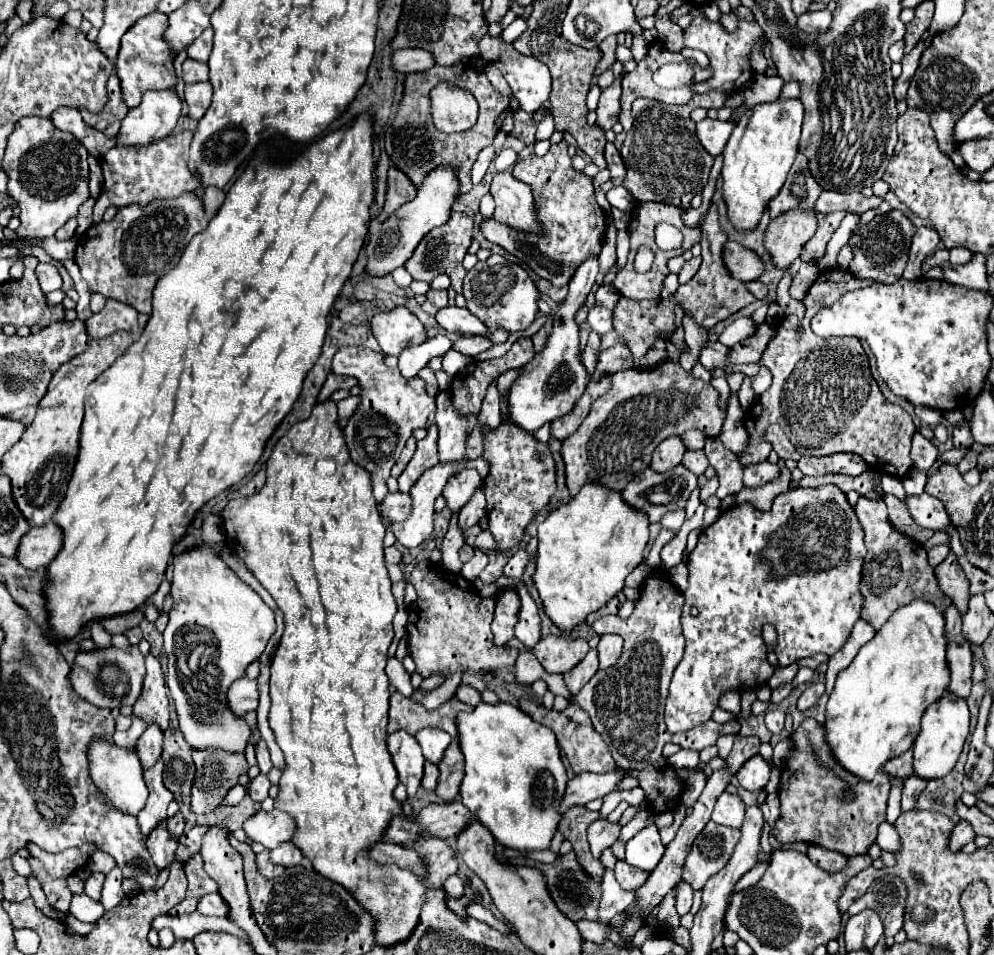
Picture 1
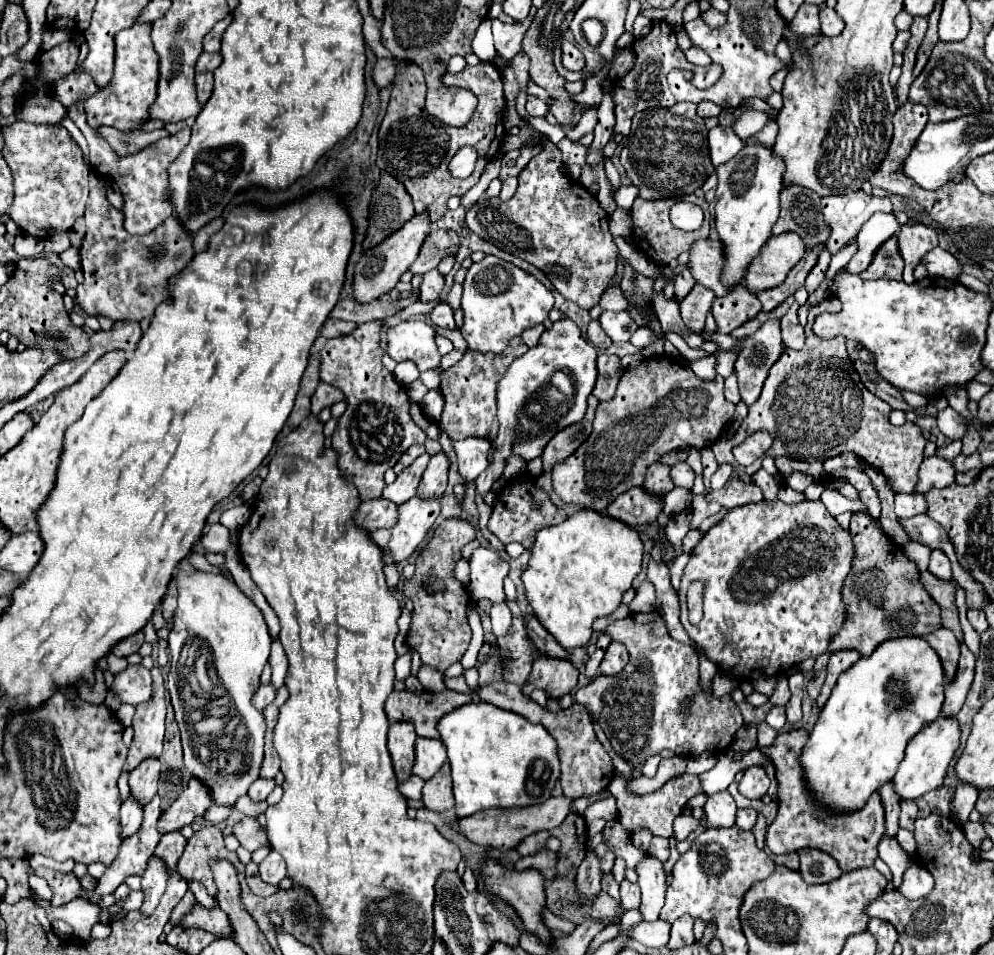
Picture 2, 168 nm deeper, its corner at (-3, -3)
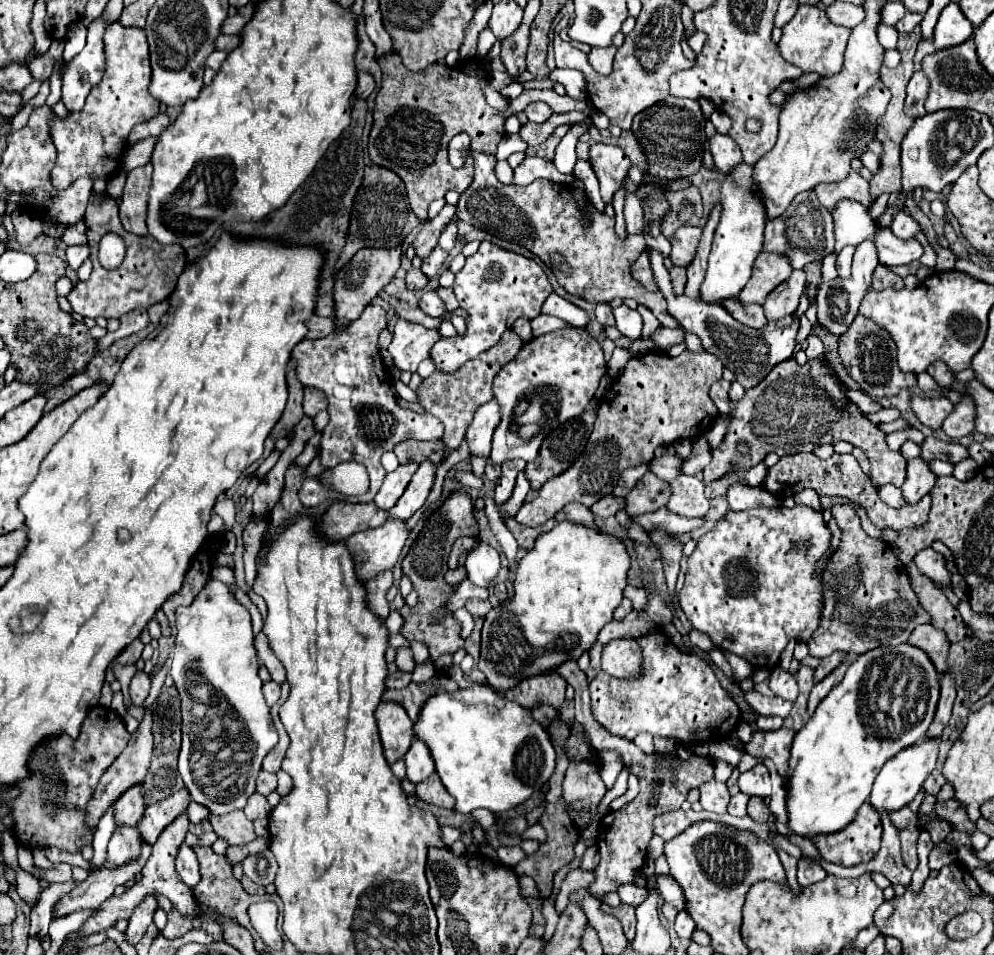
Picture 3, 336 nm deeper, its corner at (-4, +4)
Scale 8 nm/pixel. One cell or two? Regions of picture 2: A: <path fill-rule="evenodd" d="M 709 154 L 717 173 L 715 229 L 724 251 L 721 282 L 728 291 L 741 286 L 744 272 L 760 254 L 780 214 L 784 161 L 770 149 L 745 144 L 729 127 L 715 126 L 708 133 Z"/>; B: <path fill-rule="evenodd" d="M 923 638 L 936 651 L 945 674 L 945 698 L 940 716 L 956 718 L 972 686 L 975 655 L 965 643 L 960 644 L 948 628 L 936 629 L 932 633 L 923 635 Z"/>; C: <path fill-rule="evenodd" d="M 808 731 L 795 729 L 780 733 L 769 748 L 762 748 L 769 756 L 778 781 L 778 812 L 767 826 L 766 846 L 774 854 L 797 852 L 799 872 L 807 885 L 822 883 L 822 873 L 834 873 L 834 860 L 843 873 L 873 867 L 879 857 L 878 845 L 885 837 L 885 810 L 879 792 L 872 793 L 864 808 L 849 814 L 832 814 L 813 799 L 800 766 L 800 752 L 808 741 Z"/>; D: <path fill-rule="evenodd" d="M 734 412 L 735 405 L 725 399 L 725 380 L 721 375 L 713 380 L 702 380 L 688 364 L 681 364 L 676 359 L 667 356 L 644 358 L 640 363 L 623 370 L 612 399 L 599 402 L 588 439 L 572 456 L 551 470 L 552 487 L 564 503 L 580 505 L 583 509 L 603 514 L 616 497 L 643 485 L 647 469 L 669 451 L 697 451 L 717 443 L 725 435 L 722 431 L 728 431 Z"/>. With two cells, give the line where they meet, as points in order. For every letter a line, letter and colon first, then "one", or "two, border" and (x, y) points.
A: two, border (745, 144), (734, 156), (715, 168)
B: two, border (961, 644), (954, 678), (946, 683)
C: two, border (797, 852), (803, 847), (818, 848), (835, 859)
D: one

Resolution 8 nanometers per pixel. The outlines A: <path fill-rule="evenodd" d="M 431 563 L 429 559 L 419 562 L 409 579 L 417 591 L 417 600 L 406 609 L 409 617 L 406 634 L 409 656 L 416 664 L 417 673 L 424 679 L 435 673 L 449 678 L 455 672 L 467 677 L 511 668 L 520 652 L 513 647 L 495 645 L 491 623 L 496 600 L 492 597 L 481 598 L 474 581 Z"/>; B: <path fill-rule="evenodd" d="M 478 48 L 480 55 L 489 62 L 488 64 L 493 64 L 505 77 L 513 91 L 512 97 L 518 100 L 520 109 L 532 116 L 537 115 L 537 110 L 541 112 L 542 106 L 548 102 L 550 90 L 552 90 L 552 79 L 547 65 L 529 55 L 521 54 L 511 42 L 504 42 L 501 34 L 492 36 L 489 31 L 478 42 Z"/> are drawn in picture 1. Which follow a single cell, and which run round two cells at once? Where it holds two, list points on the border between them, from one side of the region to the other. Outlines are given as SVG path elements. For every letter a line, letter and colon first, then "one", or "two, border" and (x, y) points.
A: one
B: one

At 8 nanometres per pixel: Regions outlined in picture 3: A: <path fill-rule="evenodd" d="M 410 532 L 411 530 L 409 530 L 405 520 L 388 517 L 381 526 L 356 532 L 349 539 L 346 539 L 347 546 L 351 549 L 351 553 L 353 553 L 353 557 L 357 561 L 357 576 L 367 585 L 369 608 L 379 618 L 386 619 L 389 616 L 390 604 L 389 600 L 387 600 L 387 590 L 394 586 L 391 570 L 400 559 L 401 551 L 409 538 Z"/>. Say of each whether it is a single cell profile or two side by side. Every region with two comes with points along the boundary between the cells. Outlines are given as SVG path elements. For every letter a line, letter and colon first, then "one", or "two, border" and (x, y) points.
A: two, border (390, 570), (382, 569), (365, 582)

